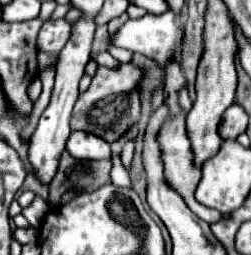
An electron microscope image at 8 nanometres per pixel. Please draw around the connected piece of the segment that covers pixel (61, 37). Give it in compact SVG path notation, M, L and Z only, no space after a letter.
M65 19L43 23L37 35L37 49L44 52L60 52L71 34L71 24Z

